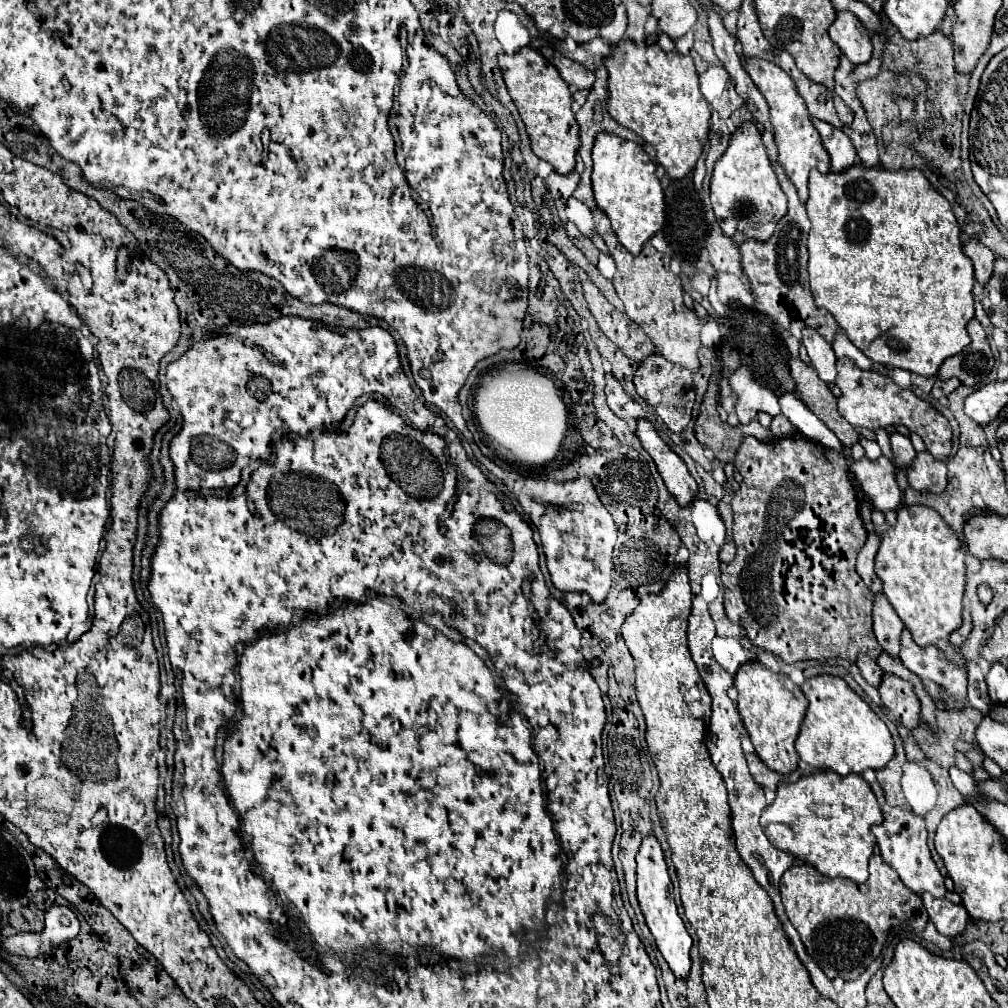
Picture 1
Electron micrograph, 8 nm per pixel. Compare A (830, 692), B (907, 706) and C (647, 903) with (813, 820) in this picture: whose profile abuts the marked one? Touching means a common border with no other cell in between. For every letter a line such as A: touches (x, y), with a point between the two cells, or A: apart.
A: touches (837, 772)
B: apart
C: apart

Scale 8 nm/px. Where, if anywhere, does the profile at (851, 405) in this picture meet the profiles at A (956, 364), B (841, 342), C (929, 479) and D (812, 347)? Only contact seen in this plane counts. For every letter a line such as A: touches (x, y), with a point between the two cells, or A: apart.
A: apart
B: touches (855, 363)
C: touches (934, 456)
D: touches (836, 370)

